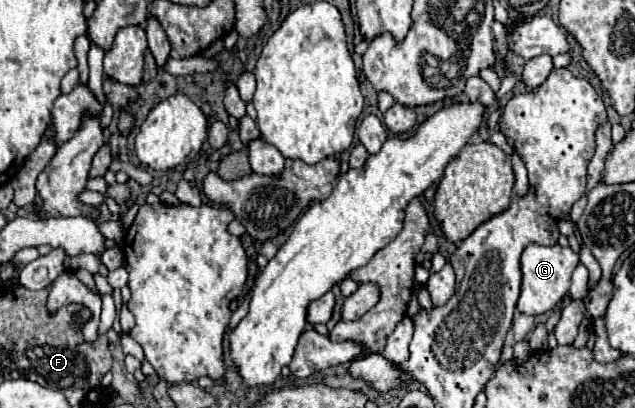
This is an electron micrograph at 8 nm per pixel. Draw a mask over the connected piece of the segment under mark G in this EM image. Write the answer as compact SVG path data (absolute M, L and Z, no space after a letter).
M528 245L522 253L520 263L522 263L522 293L518 299L518 311L526 315L542 315L560 307L562 301L568 297L572 281L570 277L572 271L578 267L580 259L578 253L572 251L572 247Z

